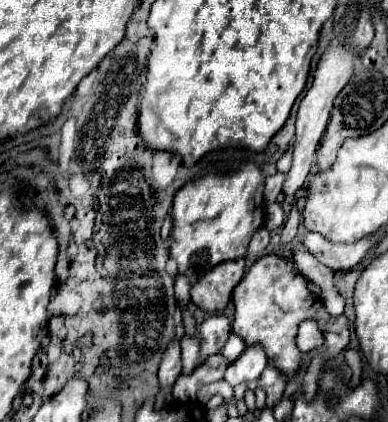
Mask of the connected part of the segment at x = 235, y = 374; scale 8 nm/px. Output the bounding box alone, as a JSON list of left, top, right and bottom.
[224,345,268,387]

